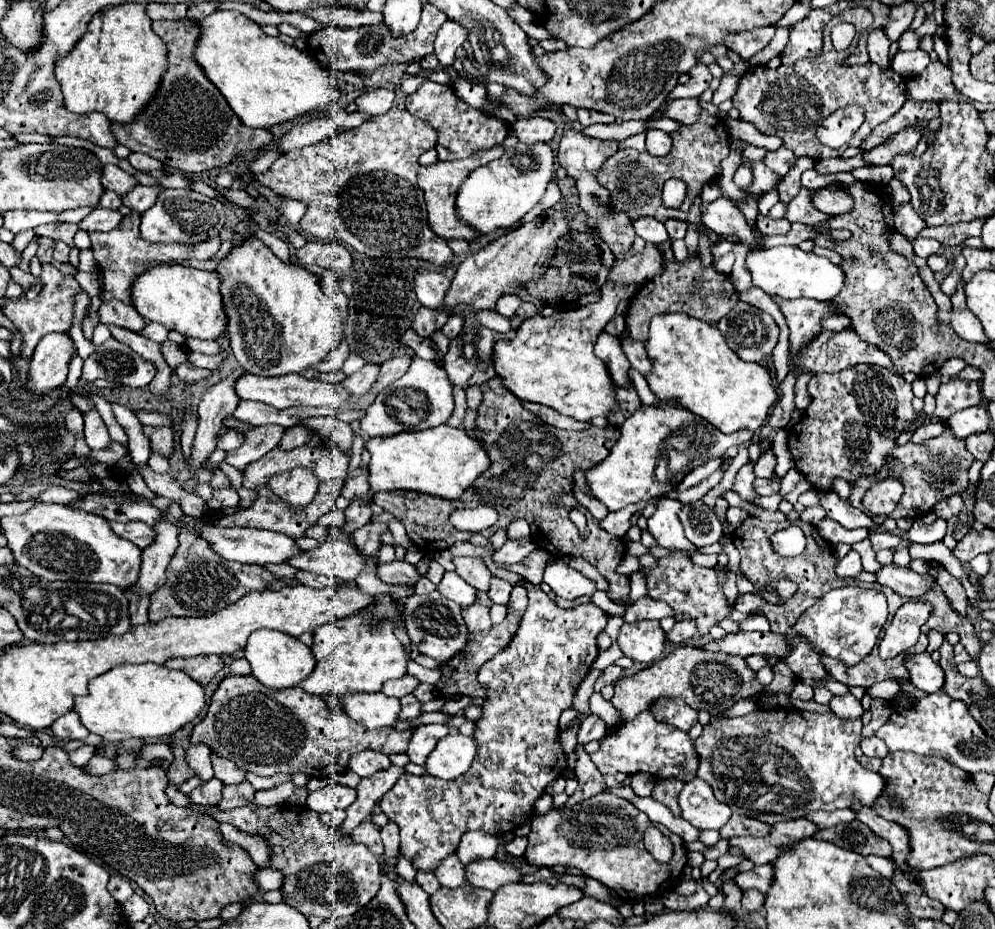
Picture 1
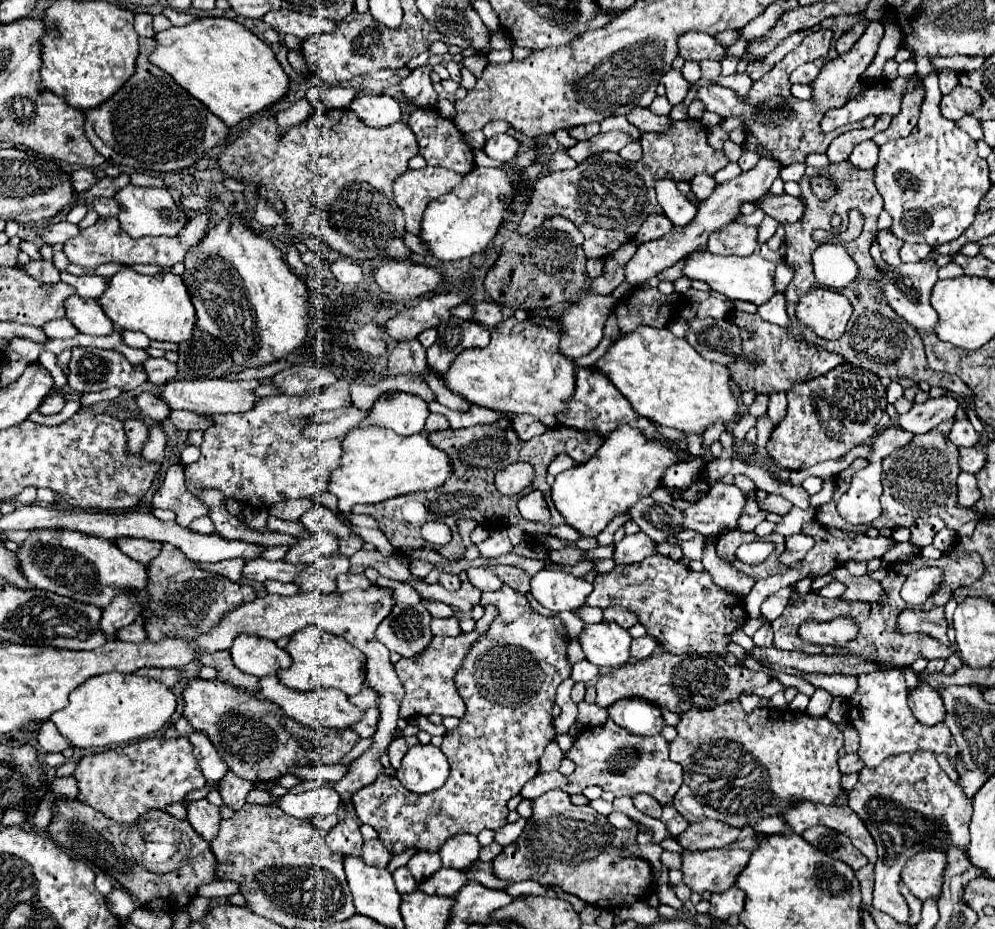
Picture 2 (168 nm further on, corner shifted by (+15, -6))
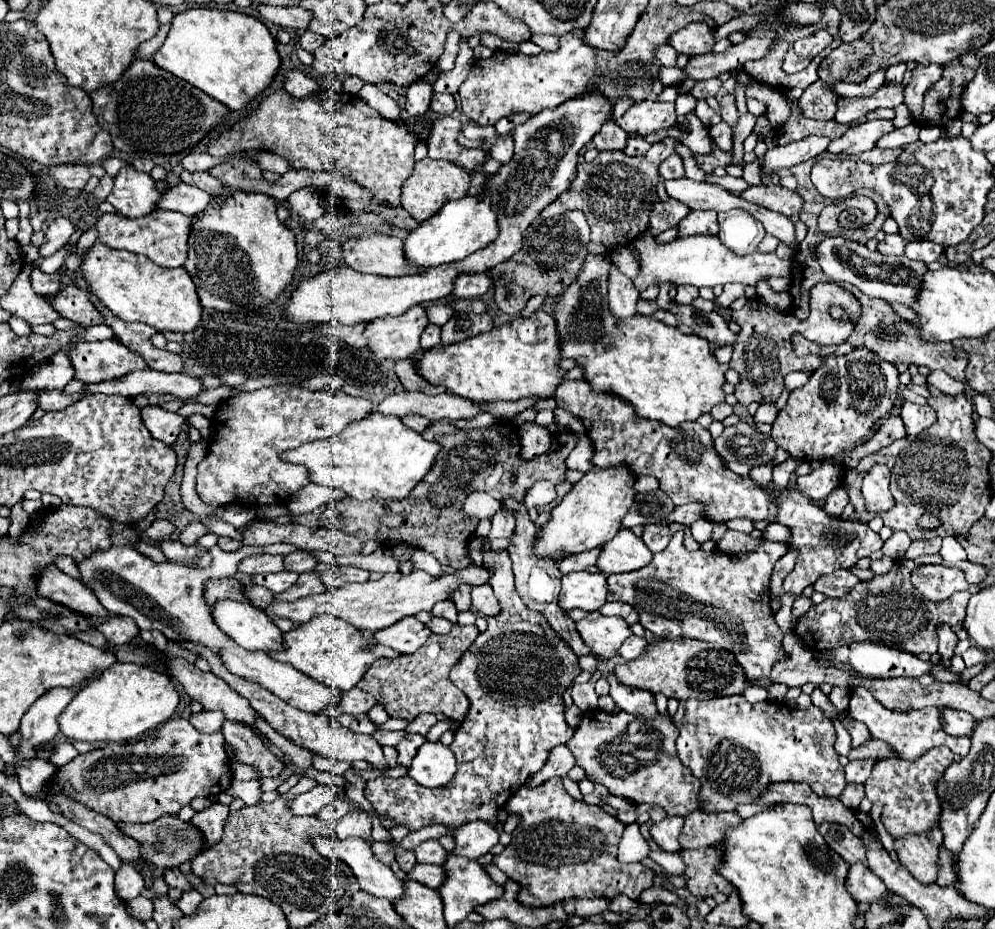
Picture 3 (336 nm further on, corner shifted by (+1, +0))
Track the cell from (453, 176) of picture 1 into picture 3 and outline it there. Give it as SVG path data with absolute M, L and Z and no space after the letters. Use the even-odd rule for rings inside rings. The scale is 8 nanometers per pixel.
M425 157L423 161L415 163L413 175L403 183L401 205L413 219L423 223L425 219L433 217L441 209L441 205L447 203L449 199L459 199L459 197L467 195L469 185L471 185L471 175L463 167L459 167L459 165L451 163L451 161Z

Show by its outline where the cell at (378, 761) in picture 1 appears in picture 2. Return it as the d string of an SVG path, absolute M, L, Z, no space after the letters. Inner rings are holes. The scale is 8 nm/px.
M317 765L317 767L293 767L293 771L289 771L291 775L299 777L301 781L305 779L315 779L315 781L321 781L321 779L327 779L329 783L337 783L345 773L347 773L347 767L345 765Z

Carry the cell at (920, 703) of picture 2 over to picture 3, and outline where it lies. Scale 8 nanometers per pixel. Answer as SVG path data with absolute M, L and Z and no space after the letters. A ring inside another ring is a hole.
M941 707L941 725L947 733L951 735L971 735L971 729L975 725L975 719L971 715L967 715L965 711L959 709L947 709Z

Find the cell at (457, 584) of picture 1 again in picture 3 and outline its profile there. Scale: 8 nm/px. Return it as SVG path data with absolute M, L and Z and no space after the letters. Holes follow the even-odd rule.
M449 599L439 601L439 603L433 607L433 611L431 611L431 613L433 613L433 615L437 615L437 617L445 617L445 619L449 619L449 621L457 623L457 609L455 609L455 603L453 603L453 601L449 601Z

